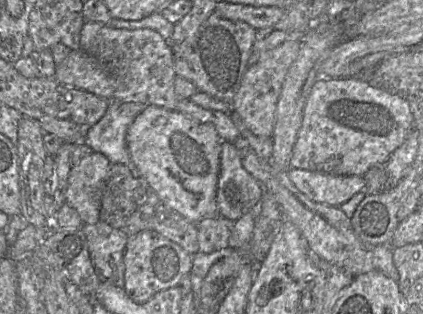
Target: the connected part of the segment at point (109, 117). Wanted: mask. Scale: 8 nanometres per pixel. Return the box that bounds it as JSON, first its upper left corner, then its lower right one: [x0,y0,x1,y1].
[83,101,149,177]

